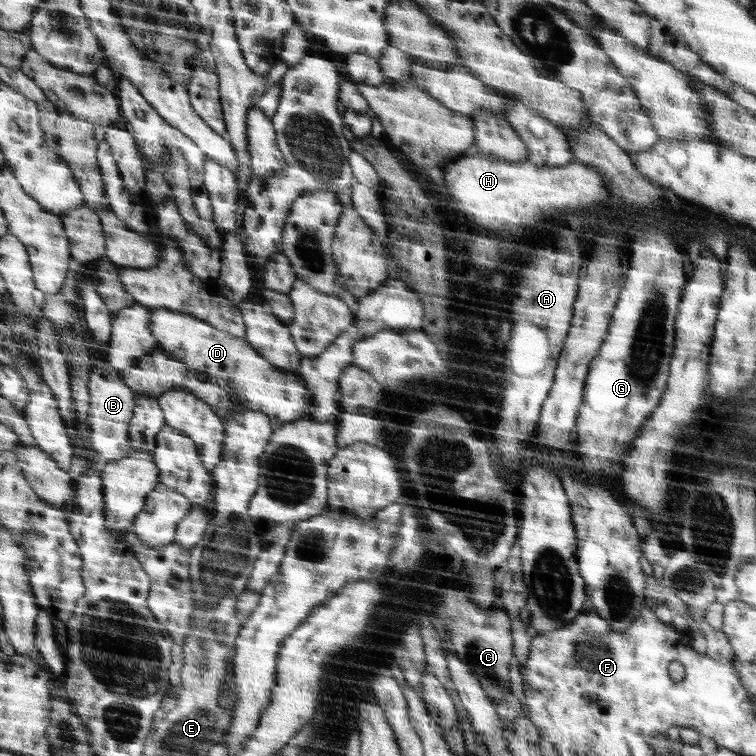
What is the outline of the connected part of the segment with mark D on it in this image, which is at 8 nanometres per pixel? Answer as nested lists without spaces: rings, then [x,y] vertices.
[[[164,308],[151,310],[151,329],[156,337],[158,348],[169,355],[196,368],[202,374],[208,374],[214,382],[226,390],[235,390],[243,397],[248,410],[259,410],[278,424],[294,421],[306,416],[313,410],[311,392],[306,388],[299,369],[280,371],[274,368],[243,337],[232,336],[214,328],[203,320],[182,313],[168,312]]]

